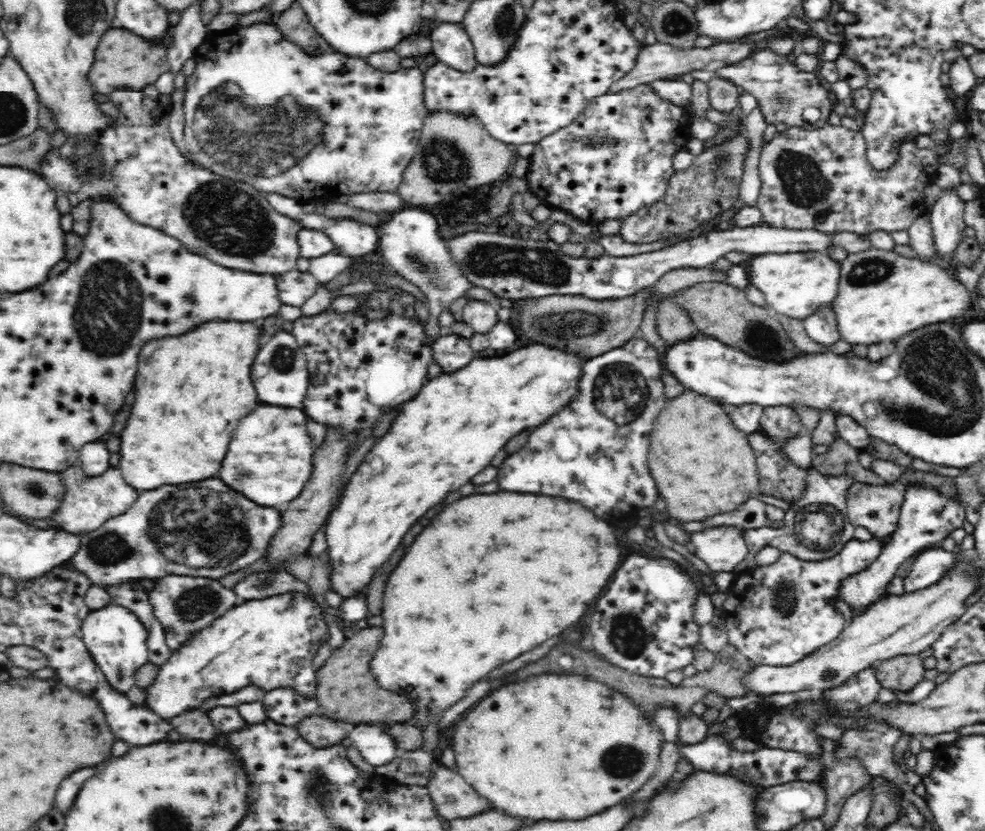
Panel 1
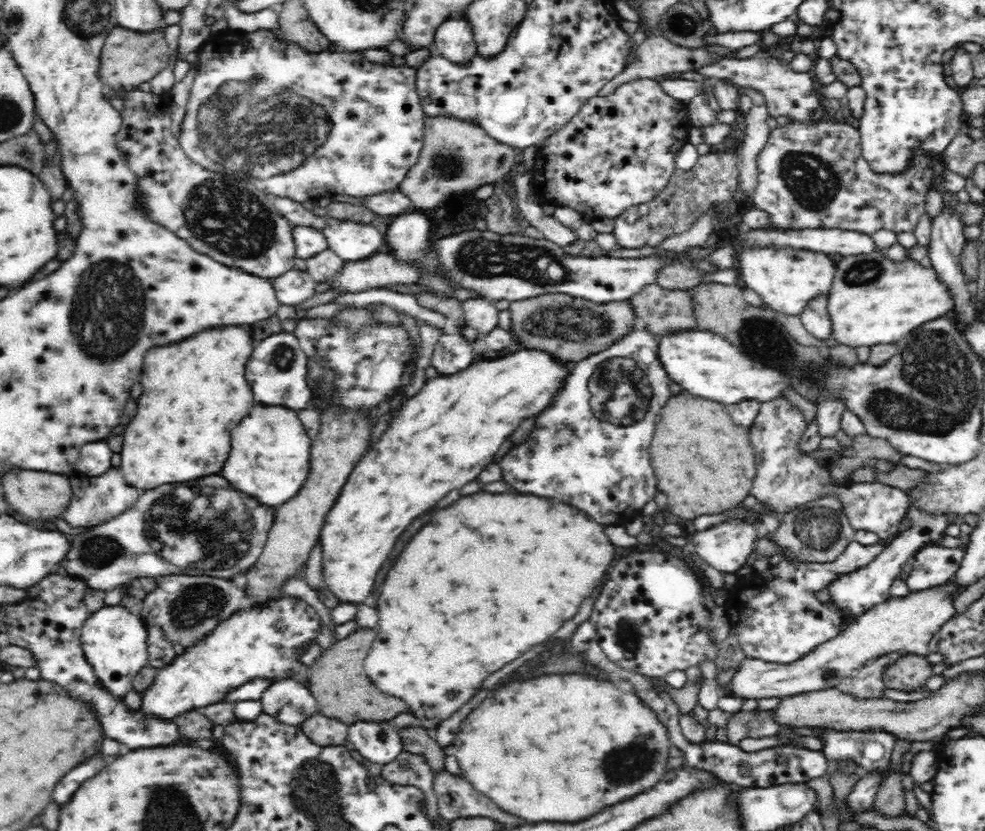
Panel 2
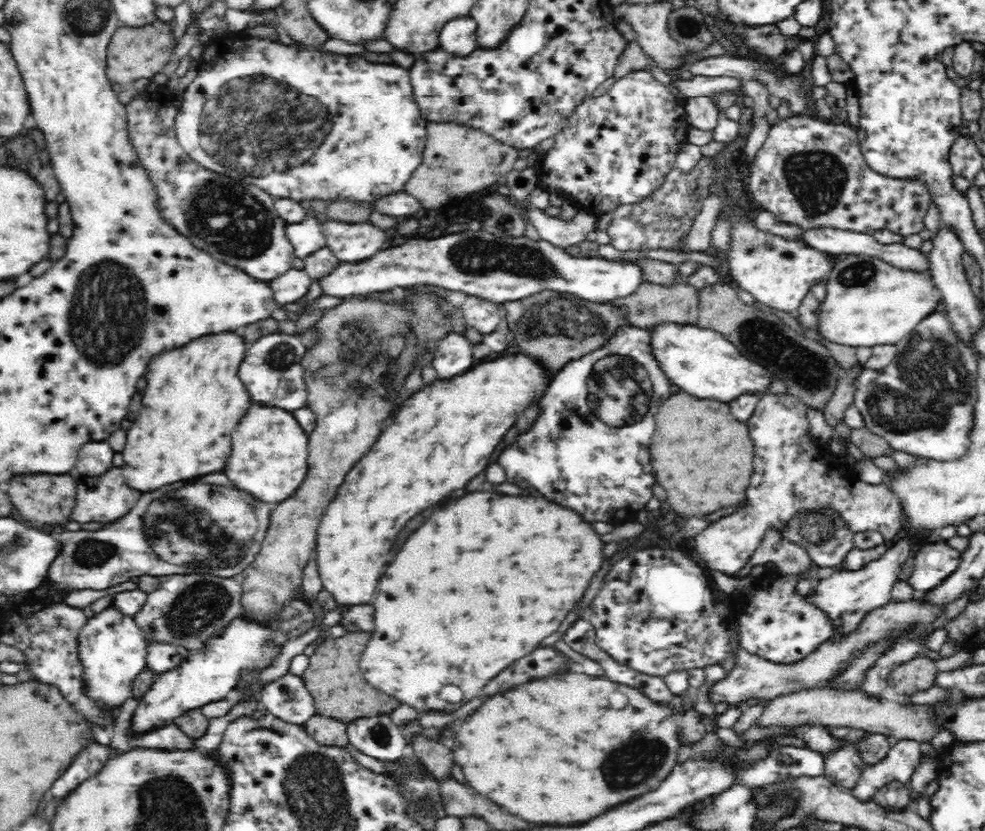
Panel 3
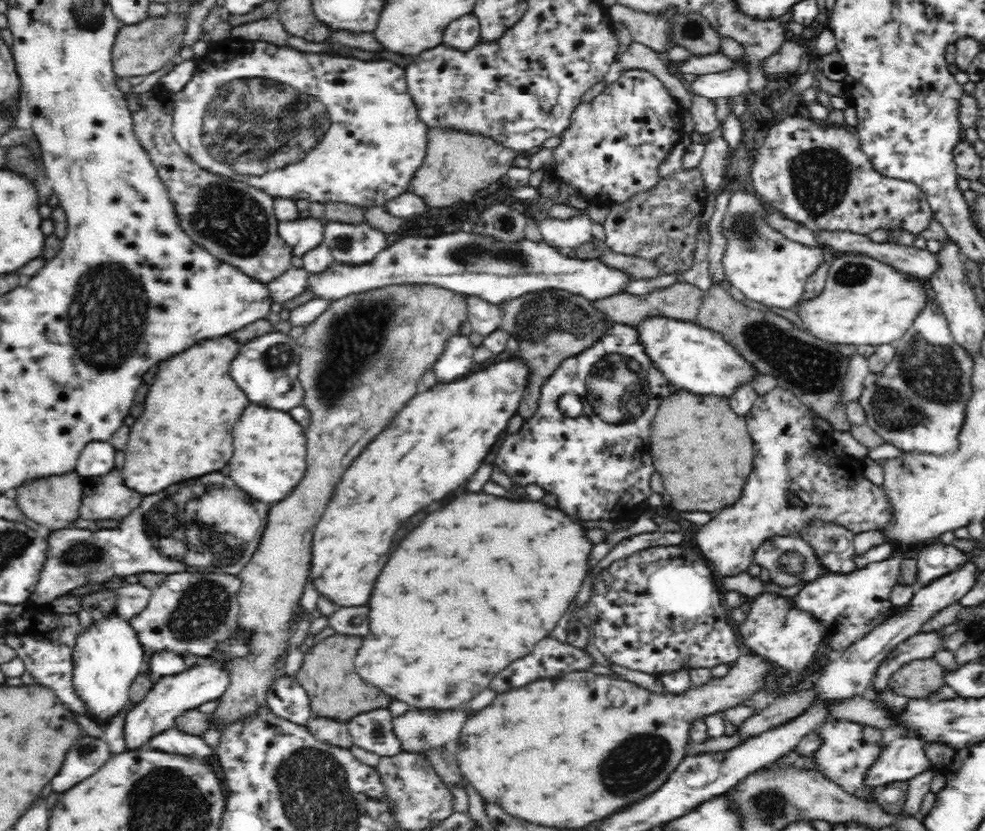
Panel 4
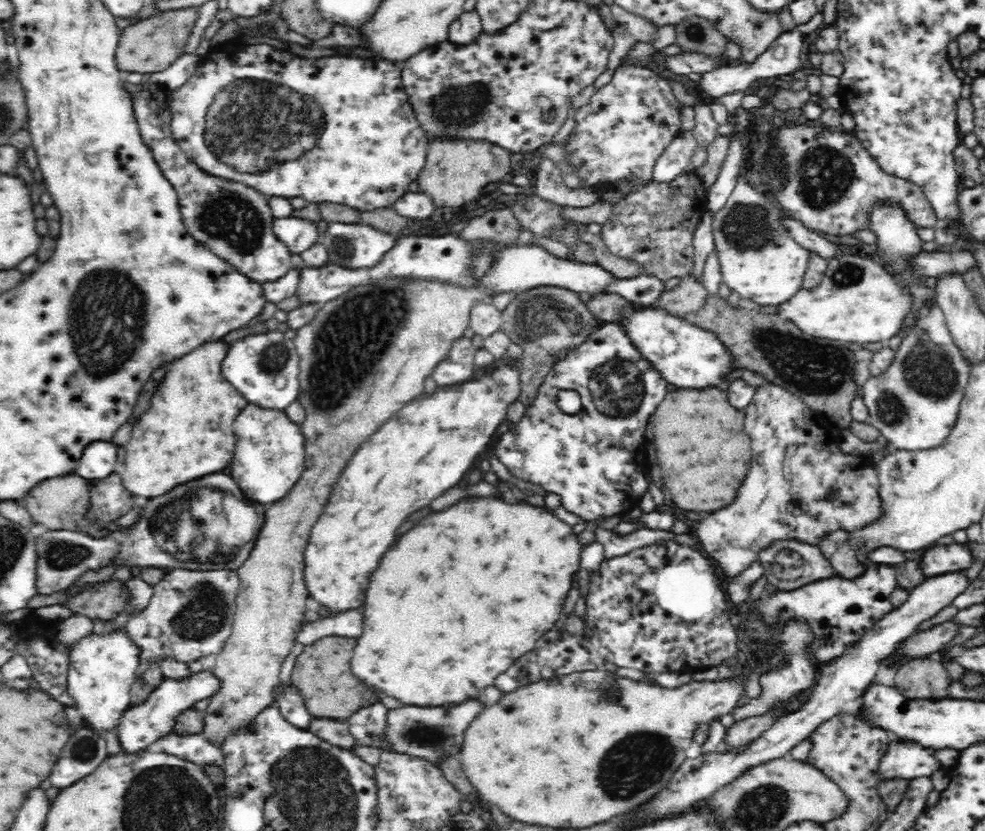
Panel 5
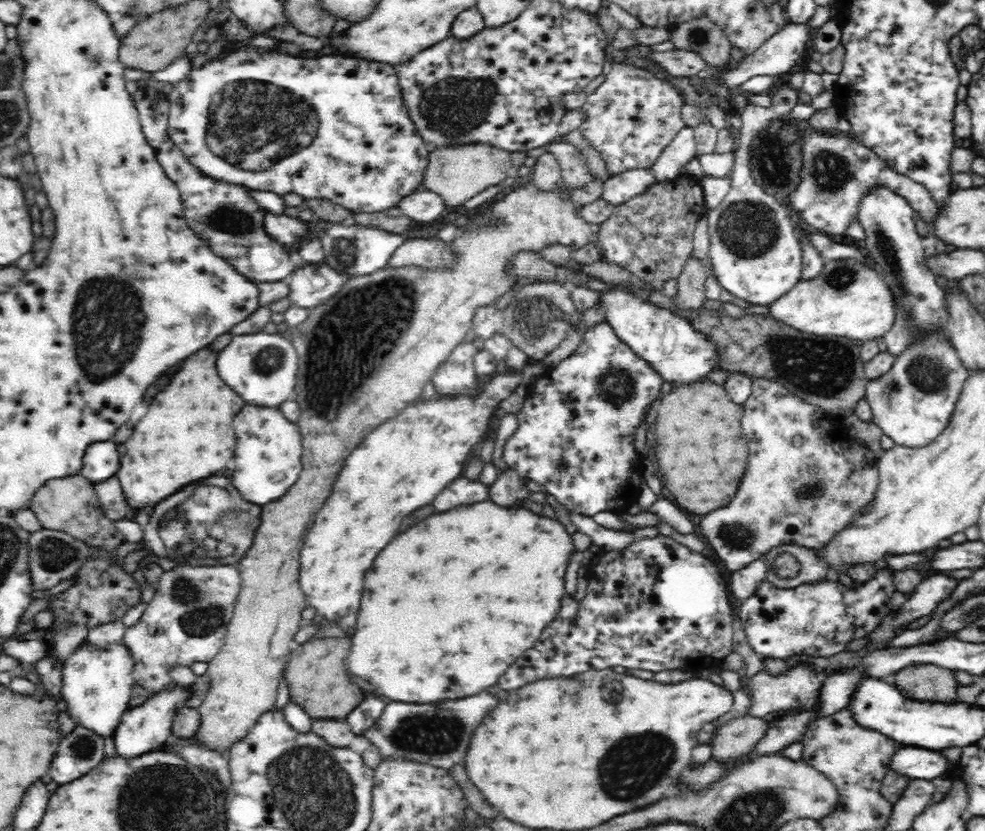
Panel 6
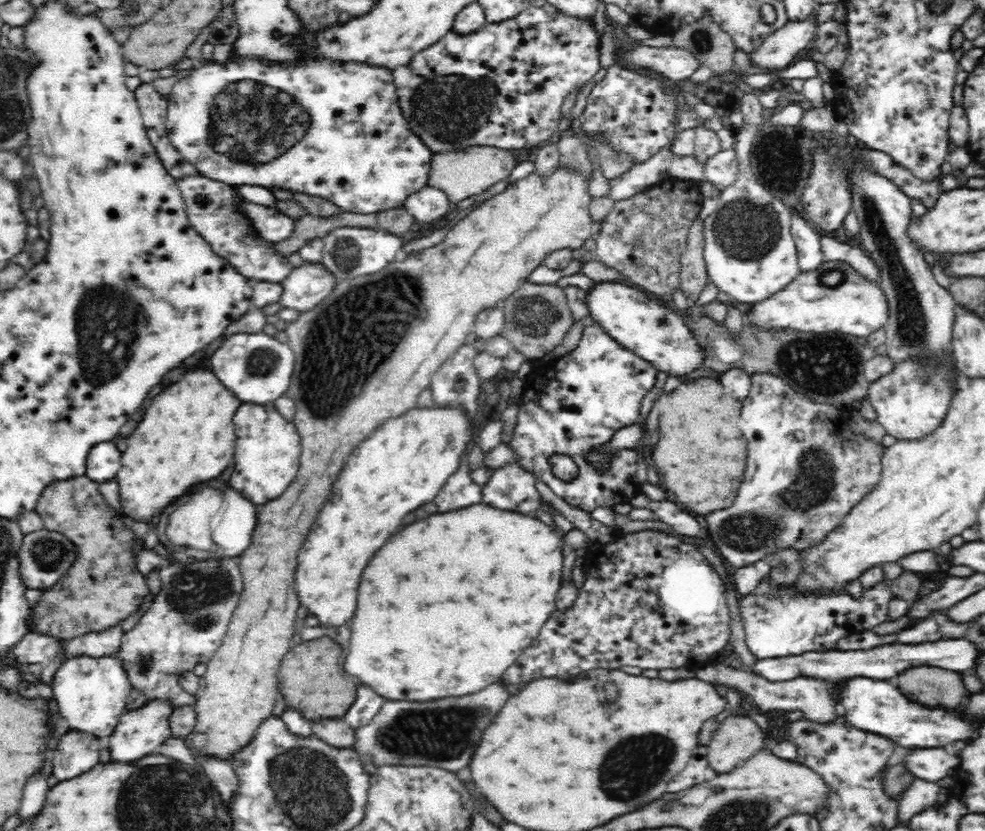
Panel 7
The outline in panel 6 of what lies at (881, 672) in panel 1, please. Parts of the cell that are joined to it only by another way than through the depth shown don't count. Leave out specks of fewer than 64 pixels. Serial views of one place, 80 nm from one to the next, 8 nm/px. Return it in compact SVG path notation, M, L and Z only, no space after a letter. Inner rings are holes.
M917 665L898 672L894 677L894 685L909 699L932 704L959 702L958 686L961 684L954 671L933 665Z

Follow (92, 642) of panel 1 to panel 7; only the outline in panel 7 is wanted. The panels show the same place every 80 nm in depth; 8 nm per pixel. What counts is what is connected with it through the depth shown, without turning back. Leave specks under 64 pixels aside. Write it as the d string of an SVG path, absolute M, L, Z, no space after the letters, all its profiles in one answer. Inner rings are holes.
M114 655L70 657L55 670L49 685L58 706L58 716L65 720L64 724L70 732L91 734L99 740L116 728L120 717L126 712L127 700L133 690Z

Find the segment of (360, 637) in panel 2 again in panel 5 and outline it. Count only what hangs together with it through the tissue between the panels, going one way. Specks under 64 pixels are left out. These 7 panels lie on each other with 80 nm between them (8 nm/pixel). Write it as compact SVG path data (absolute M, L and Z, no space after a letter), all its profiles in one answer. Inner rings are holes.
M326 636L314 644L304 645L292 668L292 686L300 690L298 694L304 700L308 712L316 718L347 719L362 706L376 702L372 690L362 684L354 674L350 674L350 654L354 648L354 637ZM326 682L334 682L332 686ZM356 686L356 688L354 688Z

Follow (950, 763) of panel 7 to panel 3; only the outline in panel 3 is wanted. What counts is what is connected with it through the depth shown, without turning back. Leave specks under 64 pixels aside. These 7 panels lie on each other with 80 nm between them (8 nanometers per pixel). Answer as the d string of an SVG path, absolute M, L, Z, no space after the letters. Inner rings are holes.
M911 739L898 740L894 746L889 748L884 758L866 767L856 788L851 791L852 794L862 801L870 801L879 788L886 786L892 780L898 780L906 784L910 808L914 808L914 803L911 802L912 796L910 796L910 780L914 770L920 766L924 755L920 750L920 744L921 742Z

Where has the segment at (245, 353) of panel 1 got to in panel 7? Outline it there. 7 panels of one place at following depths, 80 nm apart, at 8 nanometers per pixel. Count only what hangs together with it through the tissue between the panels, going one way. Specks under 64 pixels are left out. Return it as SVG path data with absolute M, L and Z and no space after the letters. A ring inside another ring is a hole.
M192 370L182 382L158 394L138 428L128 436L128 448L122 452L122 470L116 482L120 486L124 514L134 522L152 524L156 514L162 514L194 486L222 476L232 462L232 446L236 440L232 416L238 406L238 398L210 370Z

